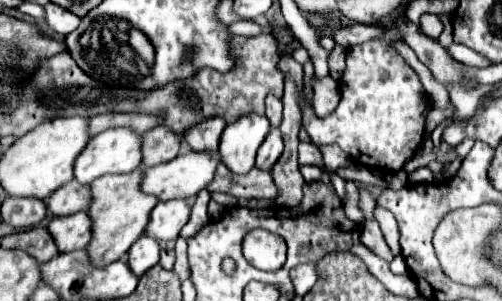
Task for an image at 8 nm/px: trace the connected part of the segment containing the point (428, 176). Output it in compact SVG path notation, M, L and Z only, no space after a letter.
M420 167L412 173L408 173L408 181L410 183L424 183L424 185L430 185L434 183L434 173L428 169L428 167Z

